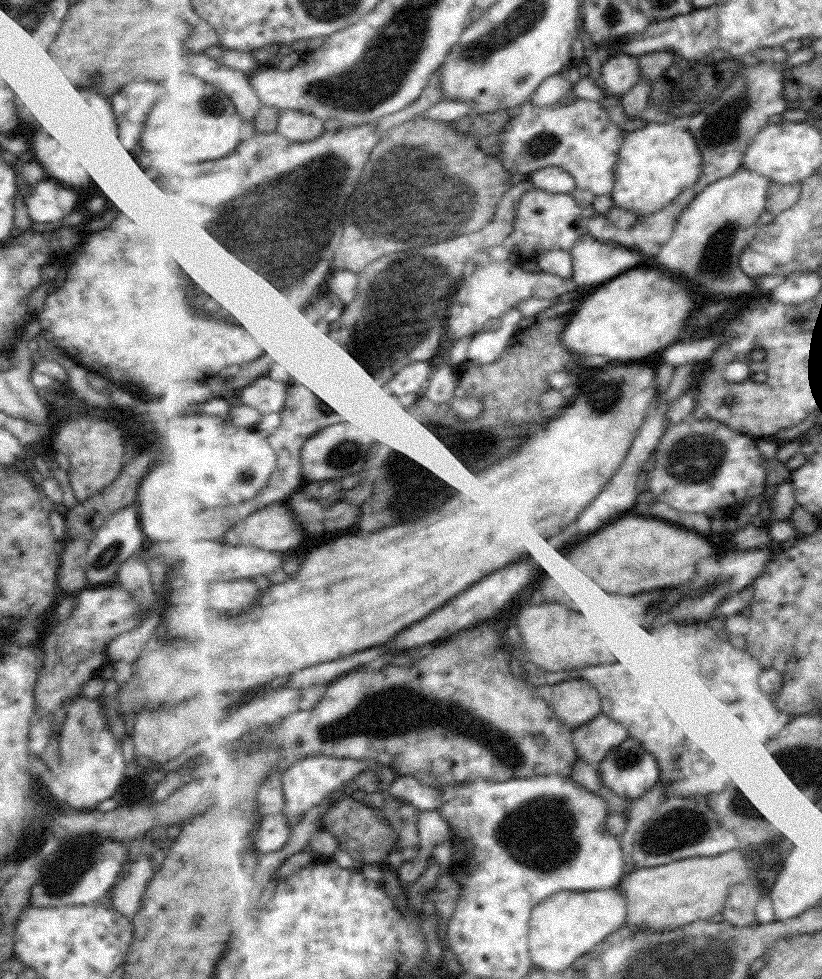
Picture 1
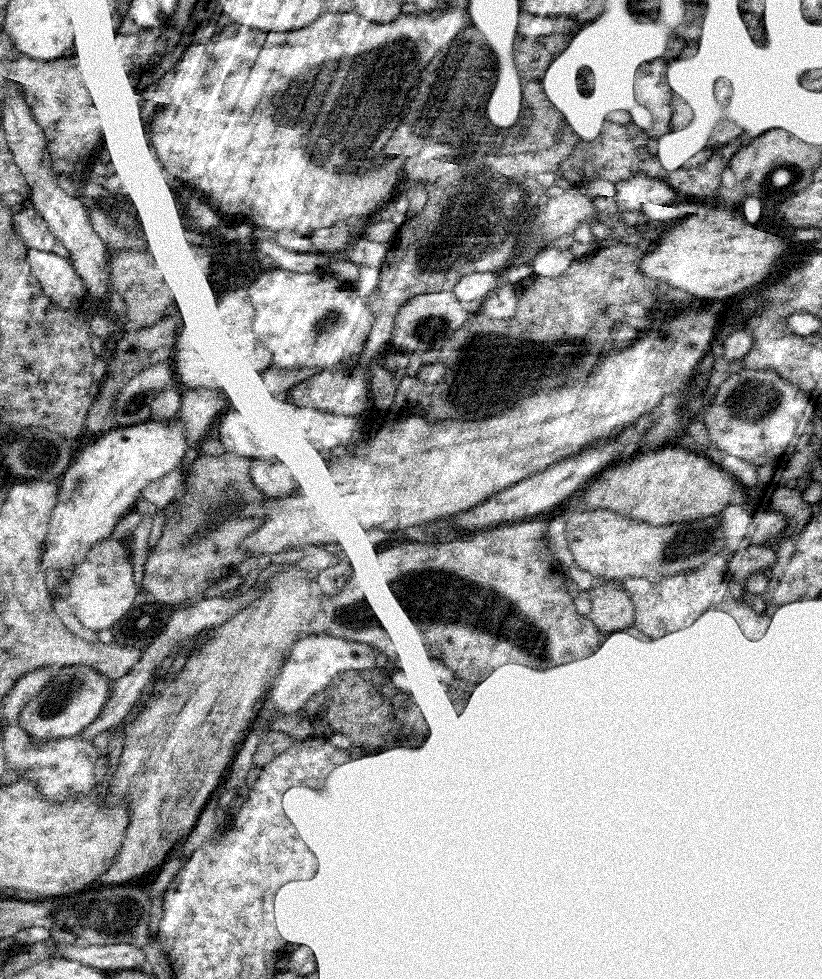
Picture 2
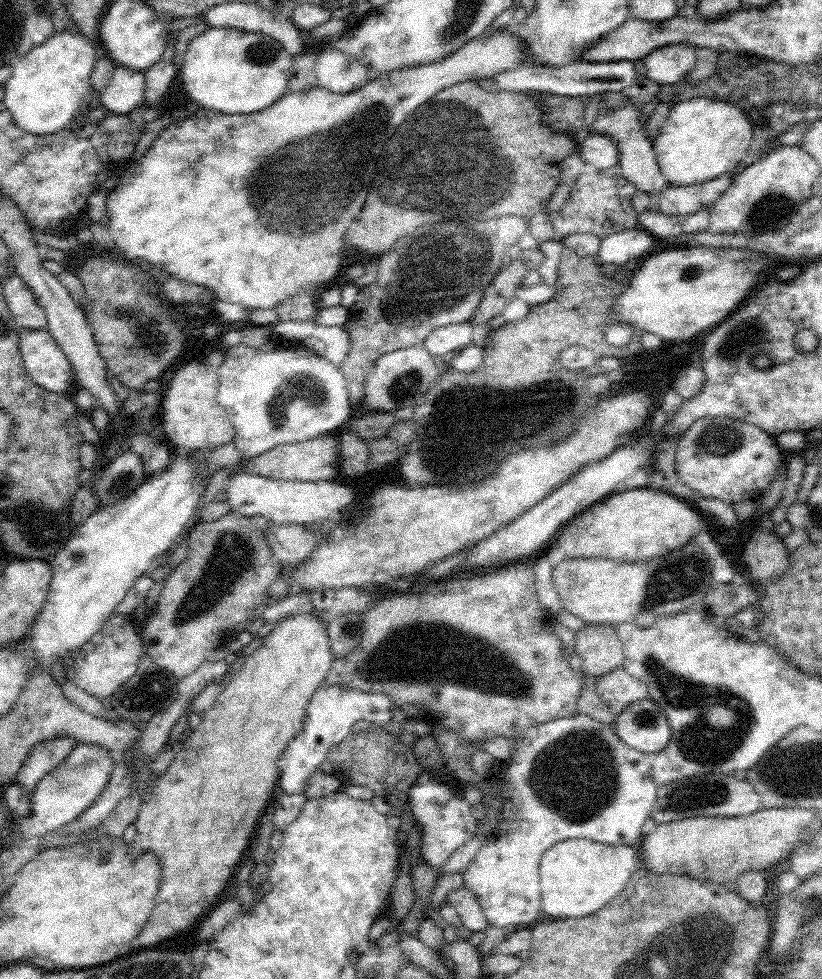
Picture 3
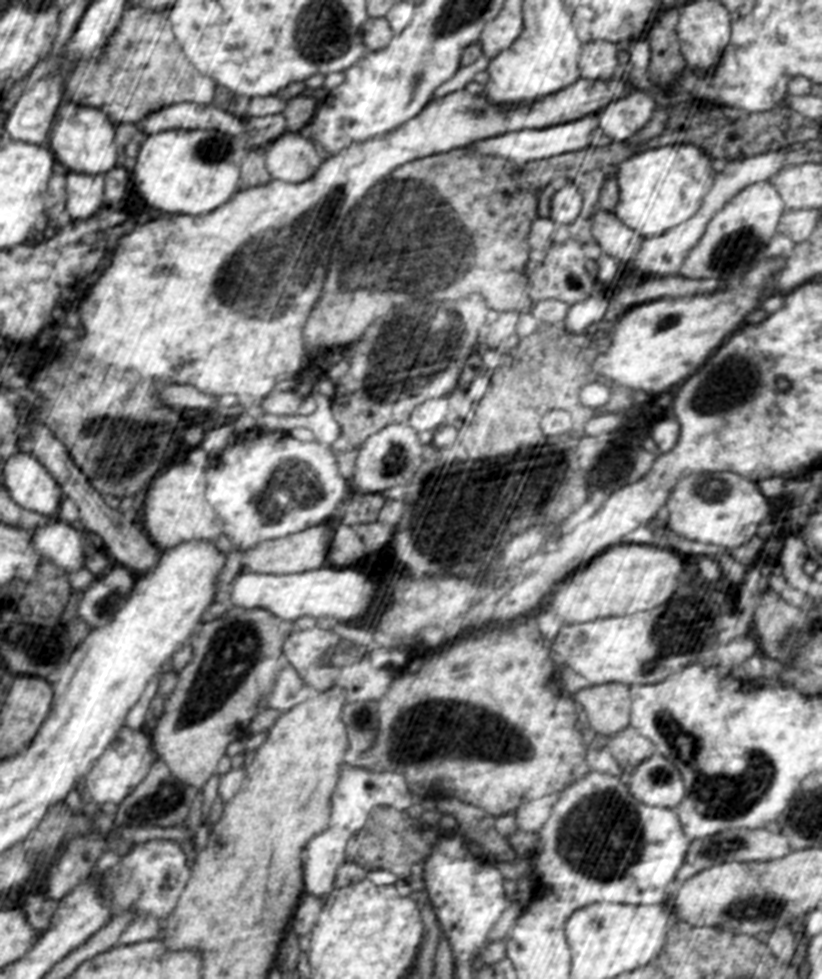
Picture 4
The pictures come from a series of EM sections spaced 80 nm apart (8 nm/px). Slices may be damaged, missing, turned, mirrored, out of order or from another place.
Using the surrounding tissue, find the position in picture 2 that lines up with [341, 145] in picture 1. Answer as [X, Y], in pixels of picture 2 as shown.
[416, 35]

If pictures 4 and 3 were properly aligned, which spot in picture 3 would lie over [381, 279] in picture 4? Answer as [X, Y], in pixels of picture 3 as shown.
[415, 199]

